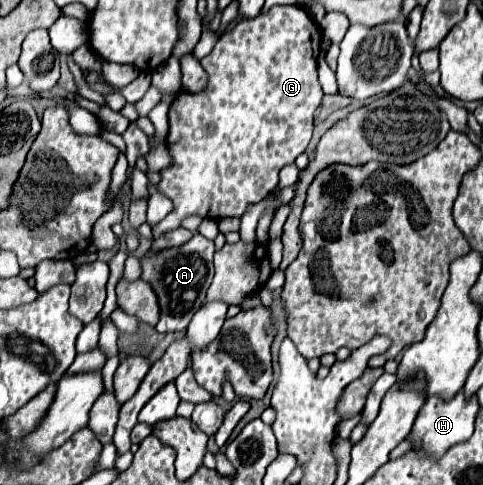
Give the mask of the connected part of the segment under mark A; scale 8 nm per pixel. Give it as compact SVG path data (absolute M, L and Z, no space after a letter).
M195 234L189 242L185 242L179 248L171 248L159 254L145 254L141 258L143 266L141 278L151 282L161 304L161 318L155 326L159 332L185 330L191 316L201 308L207 288L211 286L213 280L213 254L215 254L213 240Z

